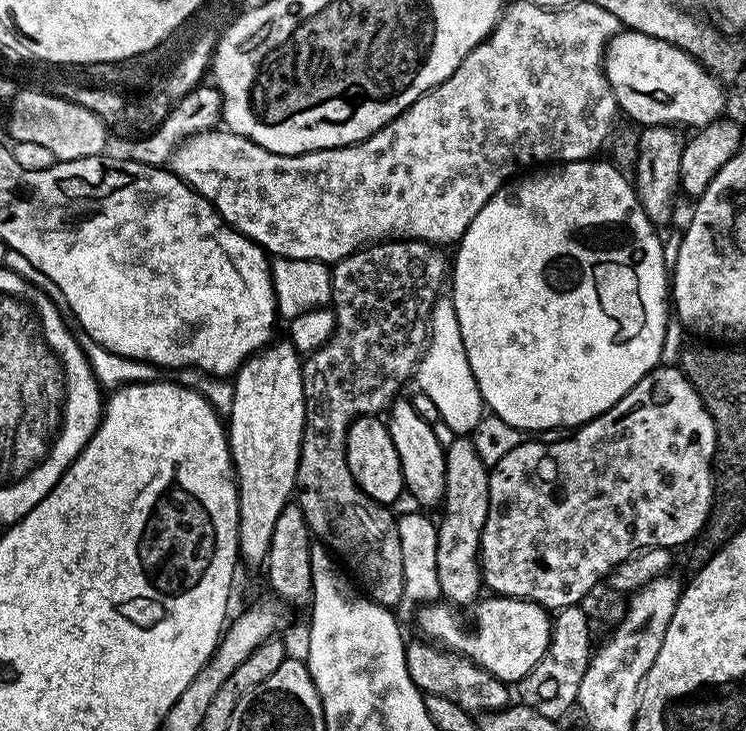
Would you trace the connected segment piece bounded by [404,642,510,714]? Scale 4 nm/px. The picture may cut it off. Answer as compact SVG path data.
M420 642L424 644L409 643L404 649L406 654L406 666L410 670L410 678L416 683L416 687L425 694L438 694L442 698L450 698L454 702L458 702L458 706L462 706L467 712L473 714L487 714L496 712L500 708L505 708L510 702L508 697L509 685L503 680L497 680L480 665L475 664L473 660L469 660L466 656L461 656L459 652L451 651L443 646L437 646L432 642Z

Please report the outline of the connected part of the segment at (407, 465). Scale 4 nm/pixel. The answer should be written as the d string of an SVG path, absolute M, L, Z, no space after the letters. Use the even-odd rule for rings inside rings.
M408 398L392 401L386 412L386 423L394 442L394 450L398 450L407 495L412 495L421 504L417 504L421 509L431 510L435 504L437 507L443 501L446 486L446 448L443 443L440 445L440 440L436 437L437 429L418 418L418 410L414 410L411 399Z

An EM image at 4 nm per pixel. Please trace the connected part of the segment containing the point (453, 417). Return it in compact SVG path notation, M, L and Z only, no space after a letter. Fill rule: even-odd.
M440 298L432 305L430 331L422 353L422 366L417 367L415 379L420 379L422 391L430 394L442 424L453 428L456 434L471 434L482 417L480 391L474 382L470 362L466 358L466 346L462 342L462 330L458 326L456 311L451 299Z

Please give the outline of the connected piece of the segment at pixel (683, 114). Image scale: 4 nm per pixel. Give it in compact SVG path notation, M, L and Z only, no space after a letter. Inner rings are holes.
M621 30L604 49L604 72L608 76L612 93L616 96L619 111L623 115L625 112L630 119L637 120L640 126L689 124L690 129L697 130L725 115L725 85L691 54L671 45L670 42L659 41L658 38L631 30Z

